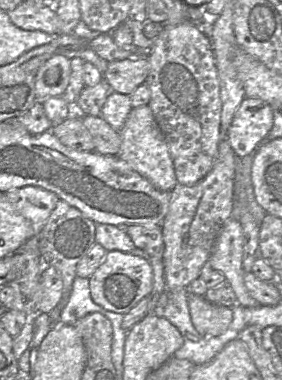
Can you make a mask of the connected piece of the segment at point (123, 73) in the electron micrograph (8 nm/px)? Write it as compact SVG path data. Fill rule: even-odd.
M141 57L109 62L103 76L111 91L131 95L139 85L145 83L149 71L147 57Z

